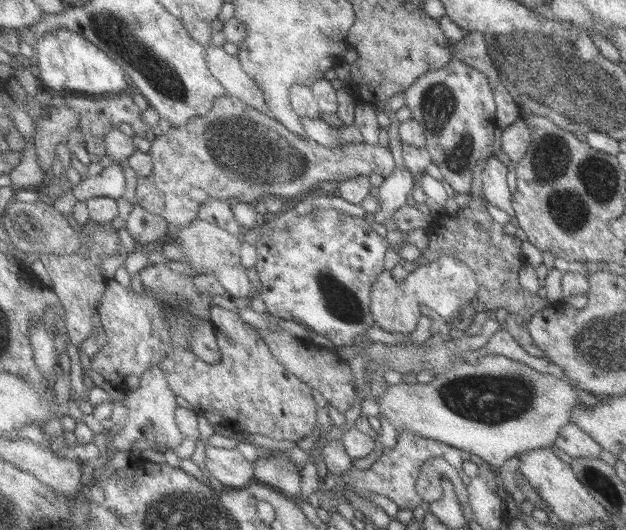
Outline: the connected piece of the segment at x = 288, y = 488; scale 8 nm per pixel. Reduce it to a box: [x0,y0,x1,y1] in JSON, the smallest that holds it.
[253,450,302,500]

